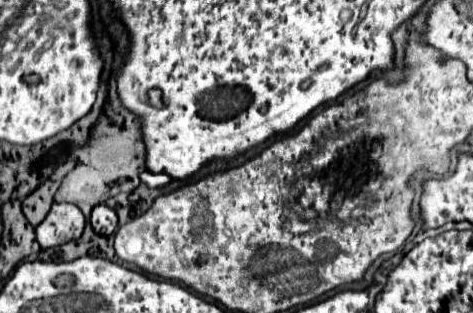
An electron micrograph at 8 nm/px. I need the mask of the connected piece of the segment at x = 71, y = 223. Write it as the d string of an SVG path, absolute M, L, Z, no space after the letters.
M53 204L47 218L35 228L37 242L43 250L77 240L83 234L85 216L75 204Z

